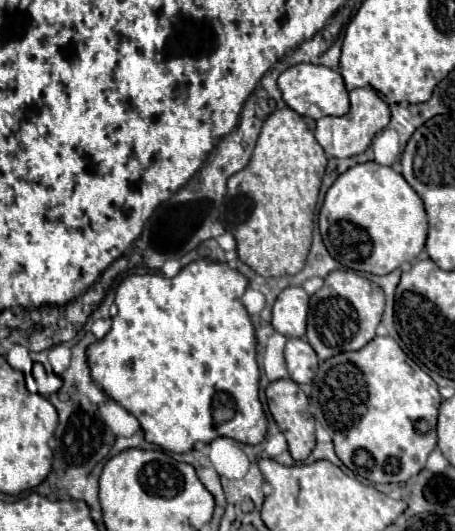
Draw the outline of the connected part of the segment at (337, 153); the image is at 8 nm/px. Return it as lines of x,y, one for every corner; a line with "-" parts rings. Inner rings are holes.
354,89
350,91
350,113
344,117
322,117
318,119
318,127
316,127
316,139
322,145
322,149
326,151
326,155
330,157
354,157
360,155
368,149
368,145
372,143
372,137
382,131
388,121
390,121
390,109
388,105
380,99
380,95
372,89

